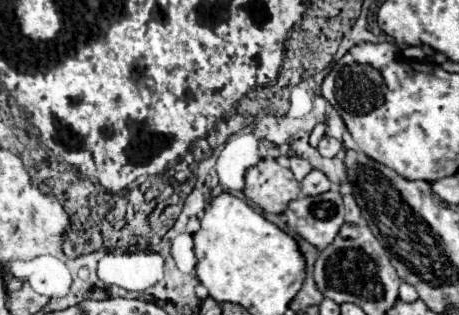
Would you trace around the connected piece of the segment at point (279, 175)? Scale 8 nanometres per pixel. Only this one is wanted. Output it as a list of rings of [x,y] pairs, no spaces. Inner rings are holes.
[[[265,158],[247,170],[243,192],[261,210],[281,214],[291,200],[299,198],[299,182],[293,172],[279,166],[275,158]]]

